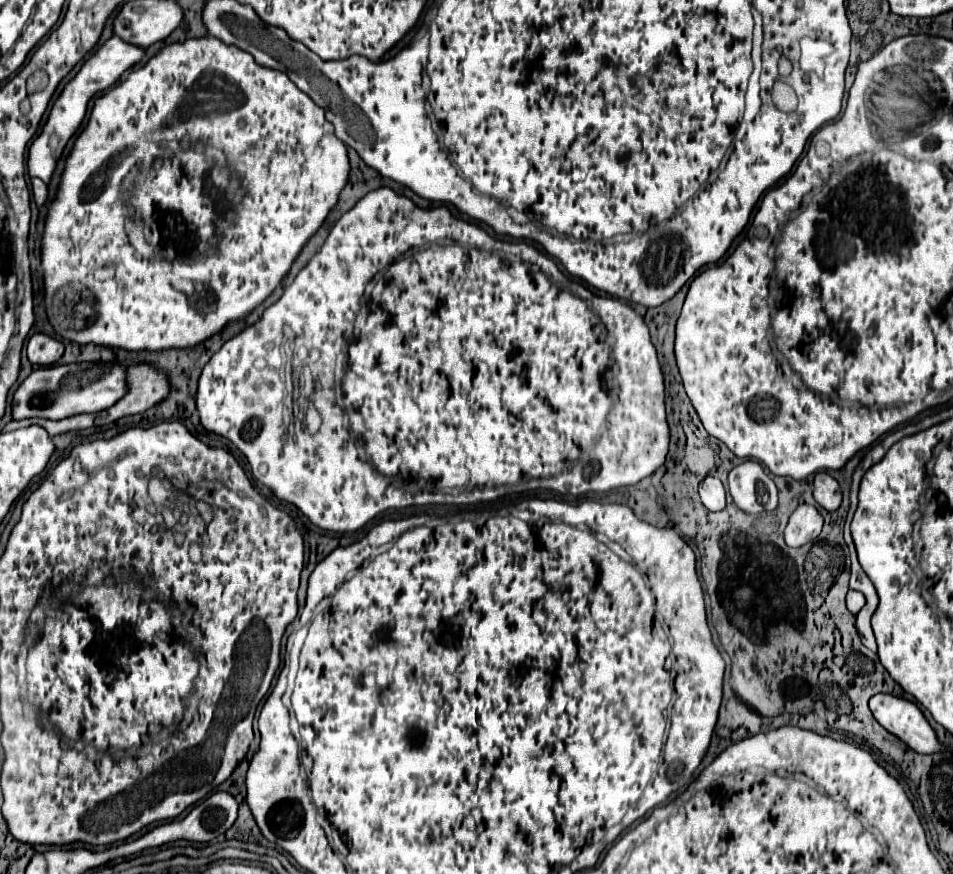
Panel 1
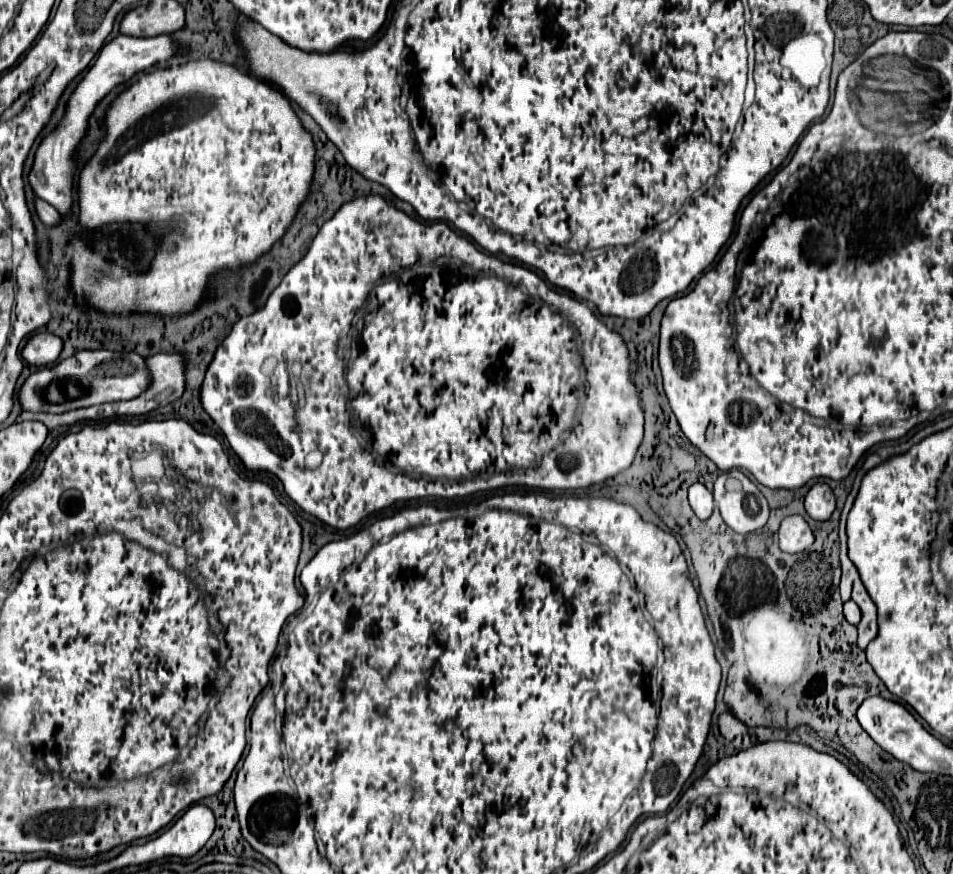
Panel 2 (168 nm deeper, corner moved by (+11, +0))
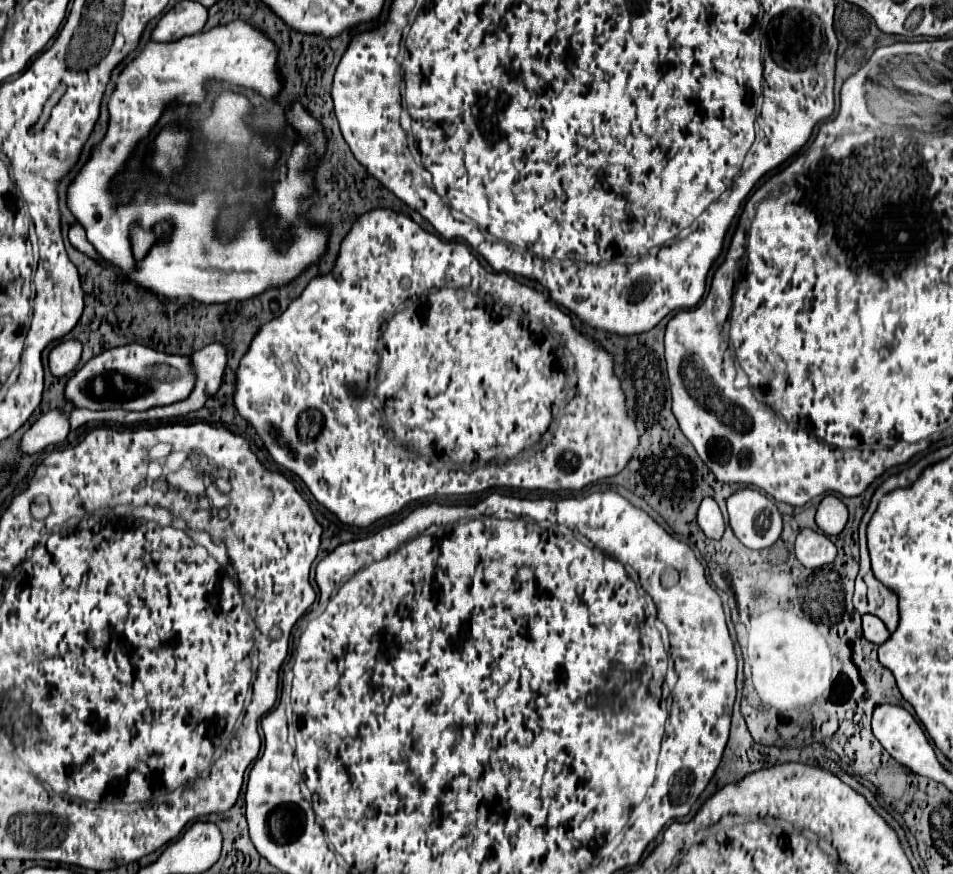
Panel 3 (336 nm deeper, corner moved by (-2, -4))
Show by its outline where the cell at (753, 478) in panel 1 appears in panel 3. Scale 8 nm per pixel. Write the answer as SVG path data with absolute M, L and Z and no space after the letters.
M740 489L728 499L728 517L734 535L748 549L766 549L782 533L782 517L772 499L756 489Z

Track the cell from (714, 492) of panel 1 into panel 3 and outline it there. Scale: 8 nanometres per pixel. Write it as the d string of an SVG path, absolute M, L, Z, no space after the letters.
M706 497L698 509L698 527L704 531L706 537L710 539L720 539L724 533L724 519L722 513L716 505L716 501L712 501L712 497Z

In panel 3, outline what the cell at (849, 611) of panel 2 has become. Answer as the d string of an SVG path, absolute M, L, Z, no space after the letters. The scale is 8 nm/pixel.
M864 615L862 627L864 627L864 637L874 645L882 645L890 637L890 631L886 629L886 625L874 615Z

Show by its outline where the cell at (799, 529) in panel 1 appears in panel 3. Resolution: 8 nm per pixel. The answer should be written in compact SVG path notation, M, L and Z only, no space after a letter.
M804 529L796 539L796 557L808 569L822 569L836 559L836 545L812 529Z

